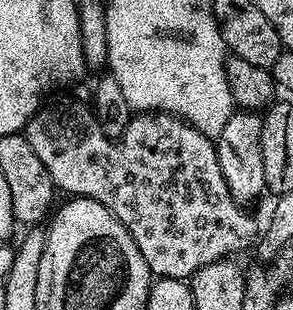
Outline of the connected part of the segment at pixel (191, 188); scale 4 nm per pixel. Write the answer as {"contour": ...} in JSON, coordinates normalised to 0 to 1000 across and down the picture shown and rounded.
{"contour":[[[300,326],[177,329],[143,339],[140,352],[119,361],[119,374],[106,374],[106,387],[85,406],[78,429],[92,465],[106,465],[106,481],[133,500],[133,516],[147,516],[147,542],[160,542],[184,603],[198,616],[225,613],[225,629],[307,639],[338,658],[352,658],[352,671],[365,671],[365,684],[379,684],[379,697],[392,697],[392,710],[406,710],[406,723],[420,723],[420,735],[433,735],[433,748],[447,748],[447,774],[461,774],[474,813],[488,813],[488,839],[502,839],[512,887],[532,890],[539,900],[604,897],[645,903],[655,900],[662,877],[679,865],[693,865],[724,845],[778,835],[785,826],[809,826],[795,819],[843,803],[850,790],[853,803],[867,790],[884,755],[877,716],[836,681],[846,674],[829,671],[826,655],[805,652],[788,632],[788,619],[775,606],[775,587],[761,581],[761,555],[747,555],[741,477],[724,442],[686,432],[655,400],[625,390],[621,381],[601,381],[590,368],[468,361],[444,377],[423,426],[389,452],[375,435],[352,426],[352,413],[331,394],[331,377],[317,371]]]}

